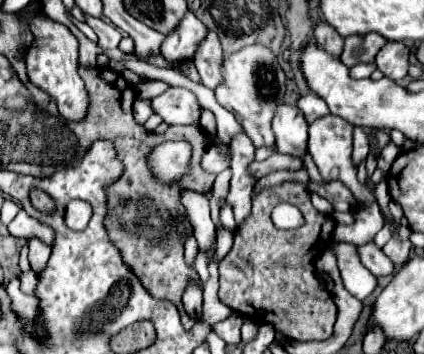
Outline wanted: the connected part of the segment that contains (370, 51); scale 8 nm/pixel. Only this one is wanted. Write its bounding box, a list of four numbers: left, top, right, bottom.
[341,33,385,67]

